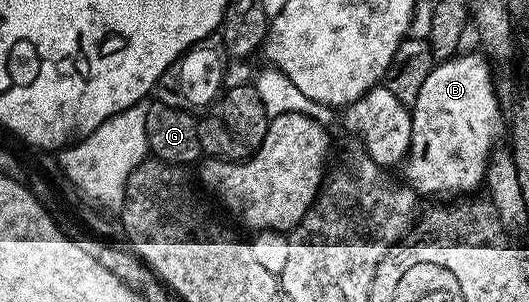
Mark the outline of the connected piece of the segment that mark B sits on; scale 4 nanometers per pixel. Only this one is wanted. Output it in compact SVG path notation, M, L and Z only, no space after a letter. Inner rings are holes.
M460 53L451 59L436 62L432 66L429 77L425 77L425 85L421 85L421 93L417 93L417 101L410 104L411 144L405 160L405 168L407 167L405 183L420 196L463 197L466 196L463 195L466 191L471 191L484 182L487 164L493 152L491 142L497 140L499 134L504 134L505 116L501 110L496 80L494 78L491 80L490 65L492 64L482 54L479 55Z

